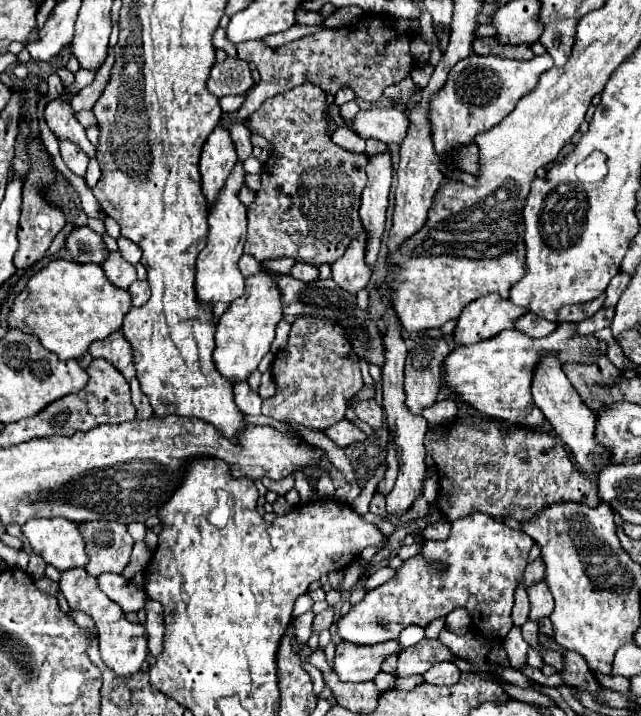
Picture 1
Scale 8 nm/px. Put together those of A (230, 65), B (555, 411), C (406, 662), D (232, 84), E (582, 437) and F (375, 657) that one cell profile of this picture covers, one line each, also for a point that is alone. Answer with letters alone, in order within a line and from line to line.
A D
B E
C
F

